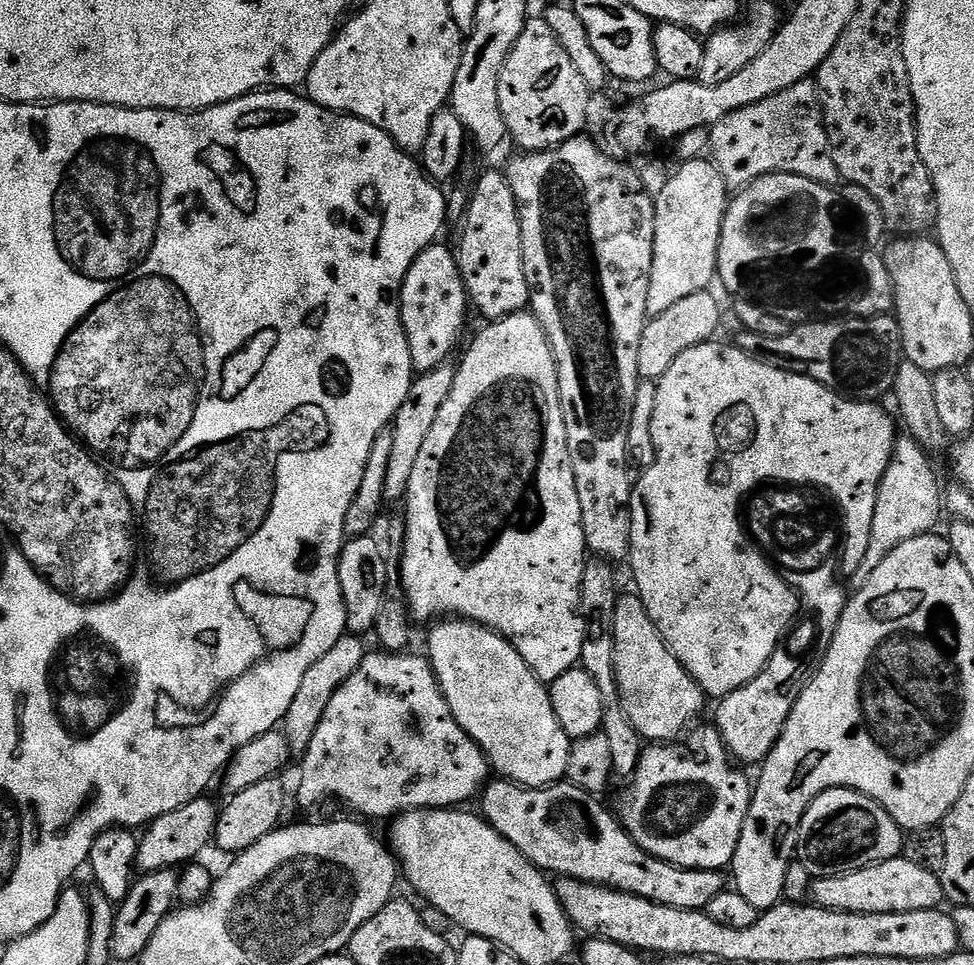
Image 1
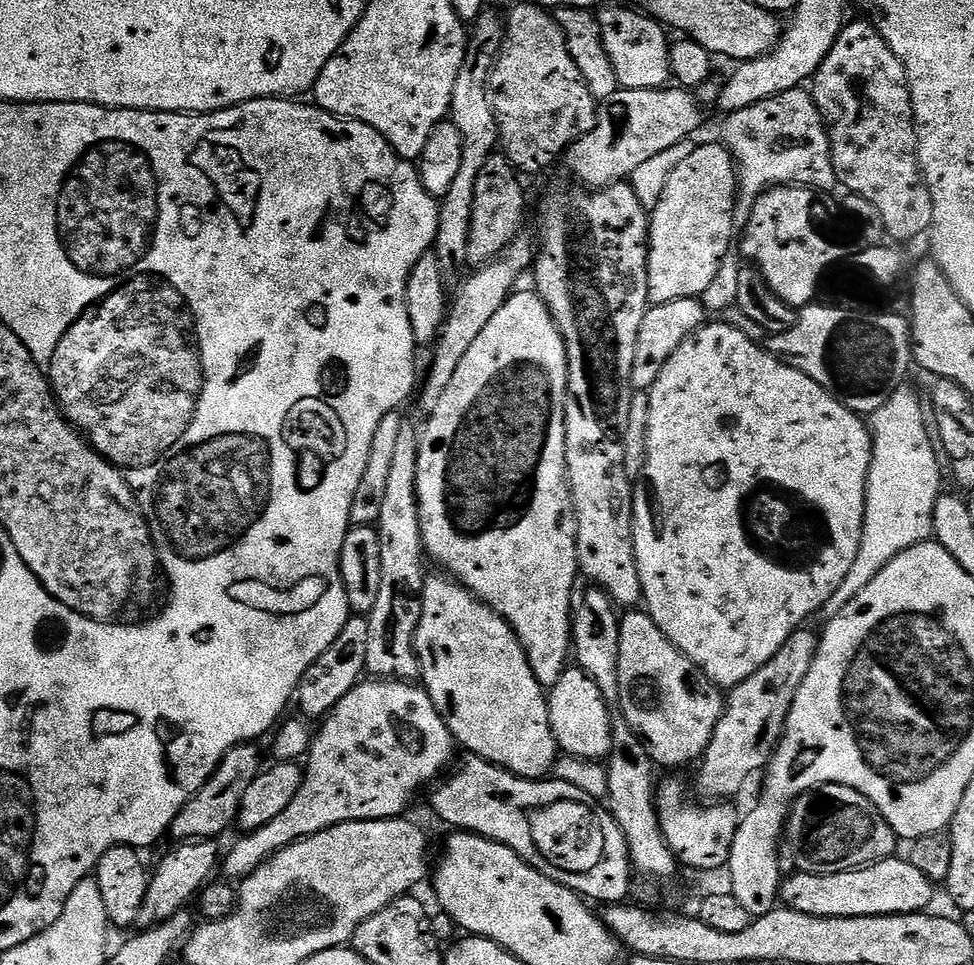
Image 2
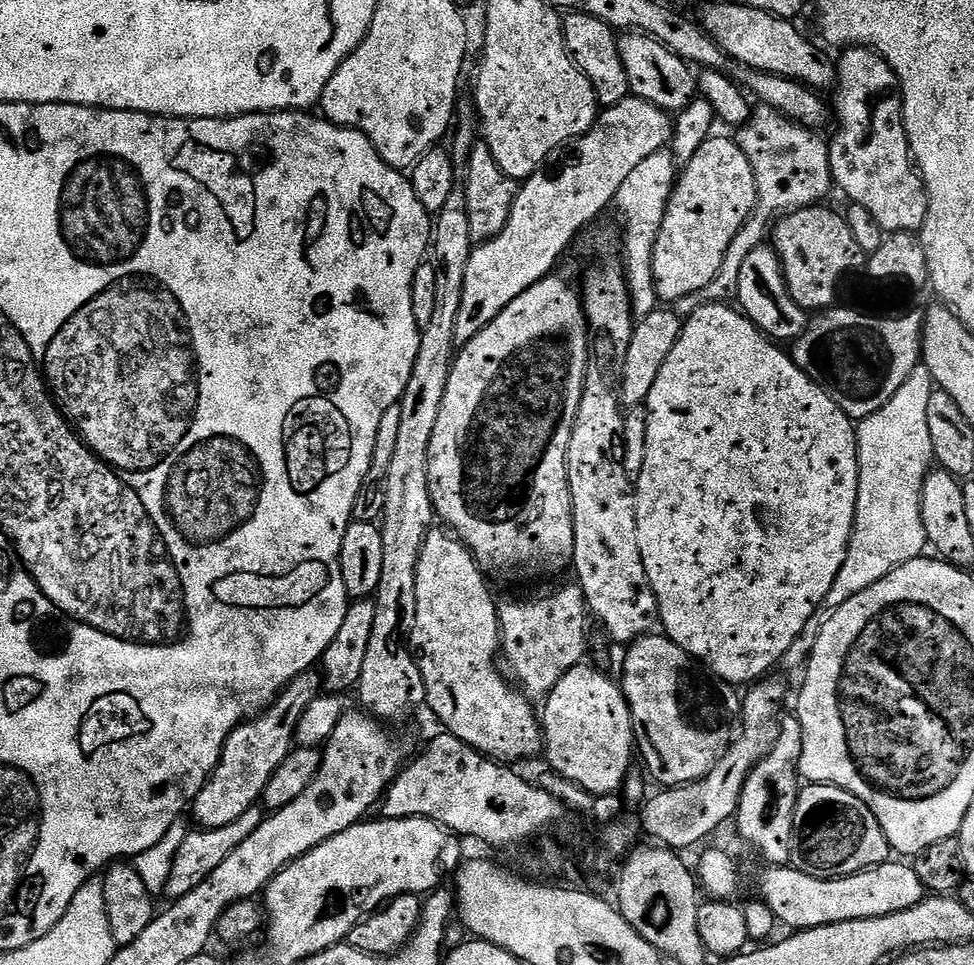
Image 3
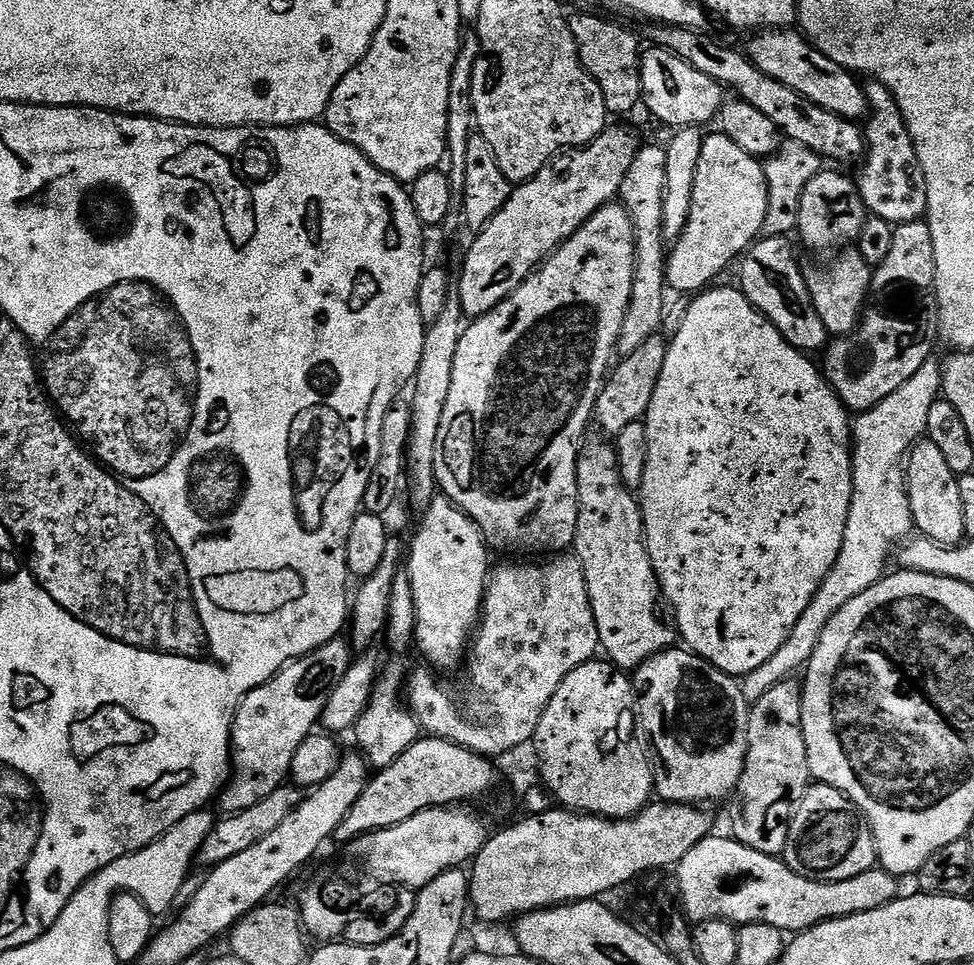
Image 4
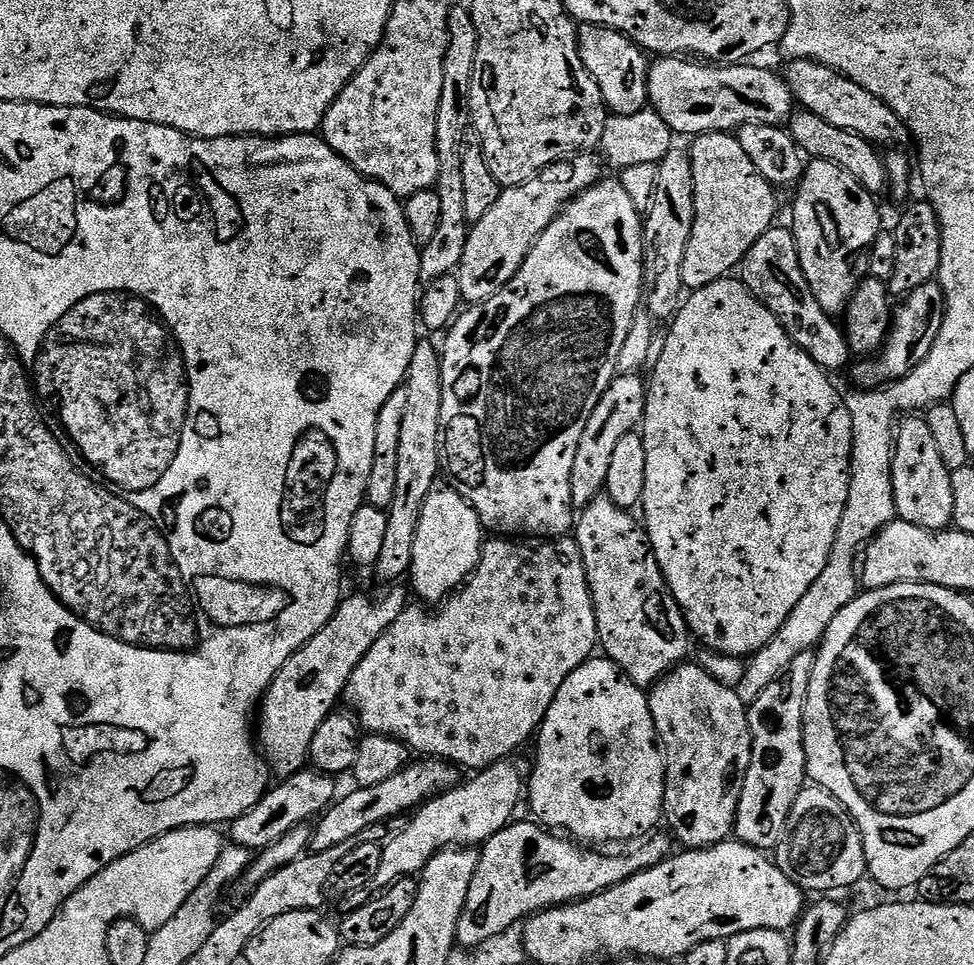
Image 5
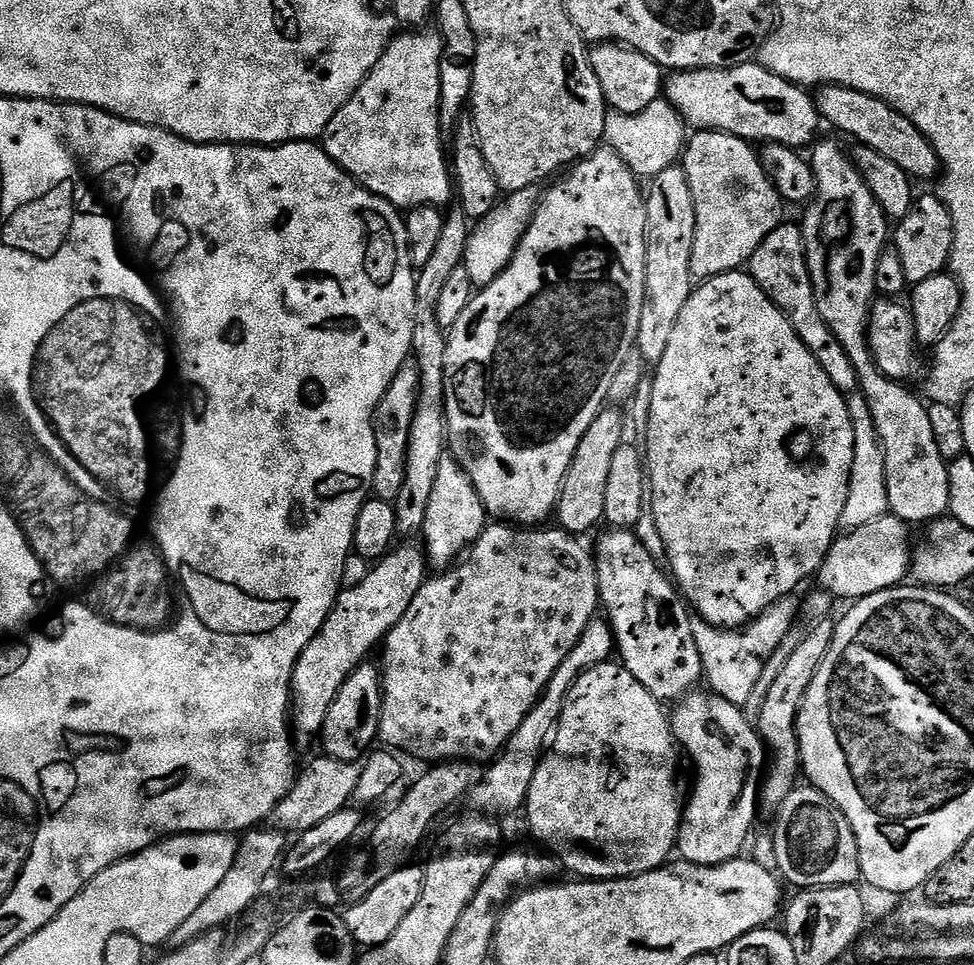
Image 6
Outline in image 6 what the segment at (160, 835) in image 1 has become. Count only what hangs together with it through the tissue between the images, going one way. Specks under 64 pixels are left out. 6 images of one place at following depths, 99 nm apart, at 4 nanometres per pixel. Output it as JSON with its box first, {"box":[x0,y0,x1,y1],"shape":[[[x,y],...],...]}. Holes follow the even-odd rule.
{"box":[290,542,430,749],"shape":[[[416,542],[400,543],[397,543],[388,555],[375,561],[369,567],[366,578],[362,578],[358,586],[344,588],[341,591],[326,622],[320,627],[320,633],[308,643],[306,650],[302,650],[292,675],[292,703],[290,705],[290,728],[294,733],[294,744],[297,749],[308,748],[314,744],[324,729],[326,714],[330,714],[330,705],[334,702],[334,698],[338,698],[338,690],[342,690],[346,678],[350,678],[350,674],[354,674],[356,667],[371,657],[368,655],[375,648],[377,651],[383,645],[385,636],[390,630],[394,630],[394,626],[398,626],[398,622],[402,622],[402,614],[406,614],[410,602],[414,602],[418,590],[422,590],[424,581],[428,579],[430,565],[423,547]]]}

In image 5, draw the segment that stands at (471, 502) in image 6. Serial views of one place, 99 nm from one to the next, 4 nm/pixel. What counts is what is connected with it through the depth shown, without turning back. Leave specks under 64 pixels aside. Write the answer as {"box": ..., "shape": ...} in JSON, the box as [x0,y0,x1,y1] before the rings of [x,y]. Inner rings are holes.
{"box":[411,479,486,605],"shape":[[[447,479],[436,480],[434,486],[430,486],[430,494],[426,494],[426,506],[422,506],[422,518],[418,518],[418,534],[414,534],[411,591],[415,595],[417,592],[425,605],[439,605],[463,586],[478,567],[485,539],[486,529],[474,506],[470,506],[470,502],[466,502],[466,498],[462,498]]]}

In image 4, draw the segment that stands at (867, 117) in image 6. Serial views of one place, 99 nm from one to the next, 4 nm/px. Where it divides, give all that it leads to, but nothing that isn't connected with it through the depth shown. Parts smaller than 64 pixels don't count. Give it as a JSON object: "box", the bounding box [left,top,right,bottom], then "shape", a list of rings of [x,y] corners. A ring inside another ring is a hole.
{"box":[746,28,869,122],"shape":[[[769,28],[755,33],[749,40],[752,41],[746,47],[746,54],[759,66],[762,74],[770,74],[770,78],[790,86],[790,90],[798,90],[798,94],[822,106],[822,110],[830,110],[842,118],[857,122],[867,117],[869,110],[865,85],[860,85],[861,81],[838,66],[838,62],[826,58],[826,54],[818,51],[807,36],[788,28]]]}

